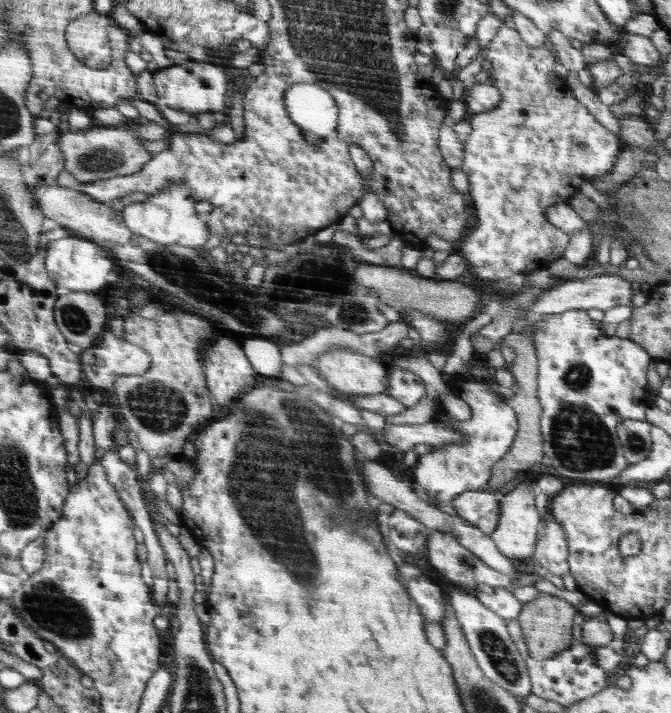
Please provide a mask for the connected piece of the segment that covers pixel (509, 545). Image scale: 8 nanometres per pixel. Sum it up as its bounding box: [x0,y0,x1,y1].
[490,482,540,560]

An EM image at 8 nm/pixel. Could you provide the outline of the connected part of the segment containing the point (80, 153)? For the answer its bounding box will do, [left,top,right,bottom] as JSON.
[60,121,171,182]

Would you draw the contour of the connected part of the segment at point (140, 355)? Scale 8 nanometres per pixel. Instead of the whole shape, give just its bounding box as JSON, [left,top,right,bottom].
[79,330,151,425]

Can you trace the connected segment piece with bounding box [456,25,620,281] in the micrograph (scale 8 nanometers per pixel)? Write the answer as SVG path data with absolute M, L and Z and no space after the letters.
M503 25L484 51L484 58L492 64L489 81L503 94L503 100L494 110L476 113L469 121L472 132L464 142L460 169L470 183L466 193L475 208L476 225L456 249L467 257L476 278L498 281L514 274L545 271L552 260L564 255L570 238L547 219L546 212L555 204L568 202L584 180L592 181L615 166L620 144L570 90L562 90L564 82L554 74L554 66L560 60L548 44L531 46L515 29Z

